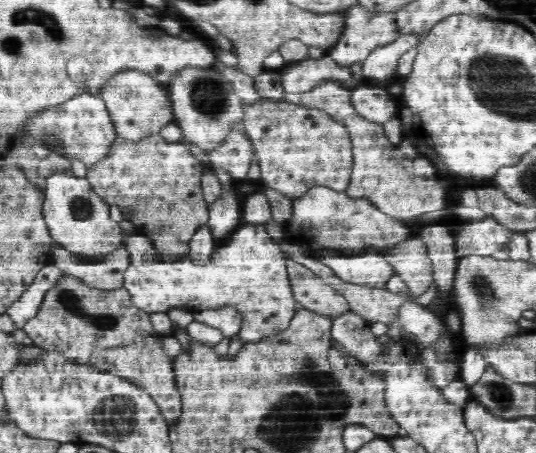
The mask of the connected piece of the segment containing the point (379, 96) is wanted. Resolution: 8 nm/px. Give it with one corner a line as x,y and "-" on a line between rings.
361,85
350,90
350,102
363,119
379,124
397,117
400,105
399,99
391,95
386,88
373,85

